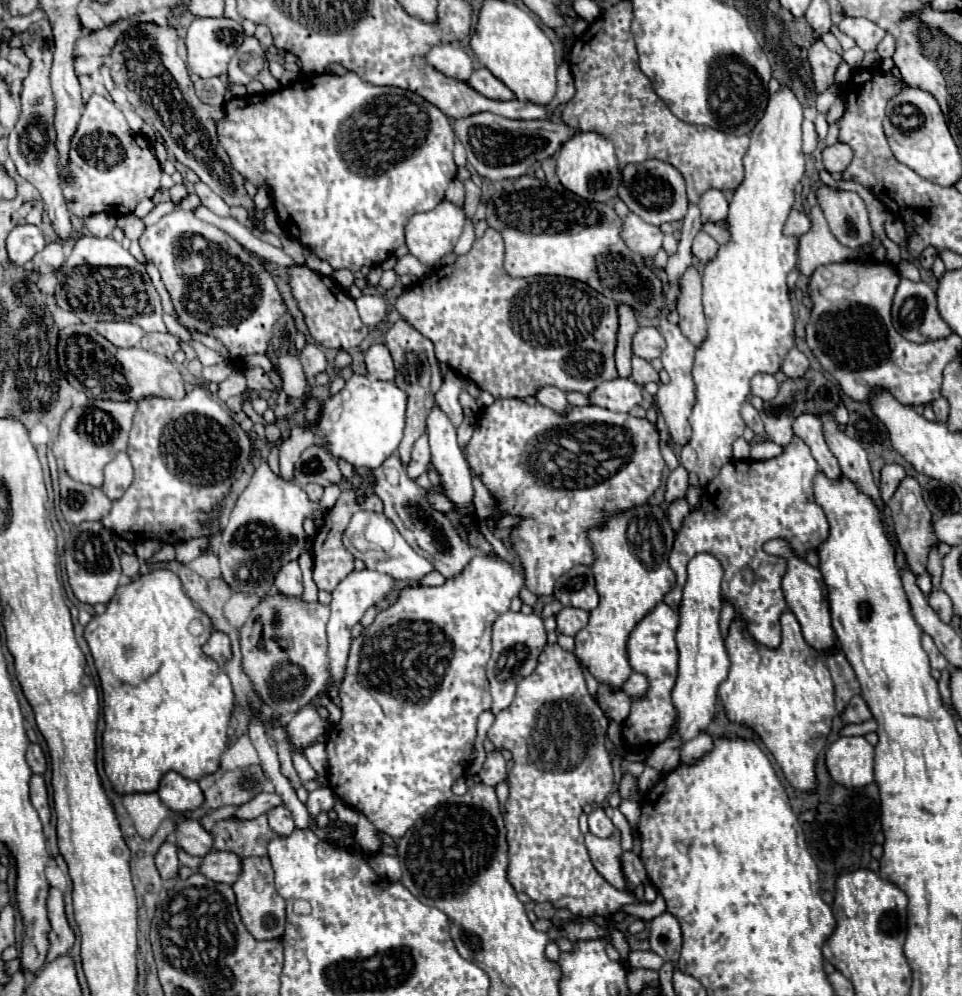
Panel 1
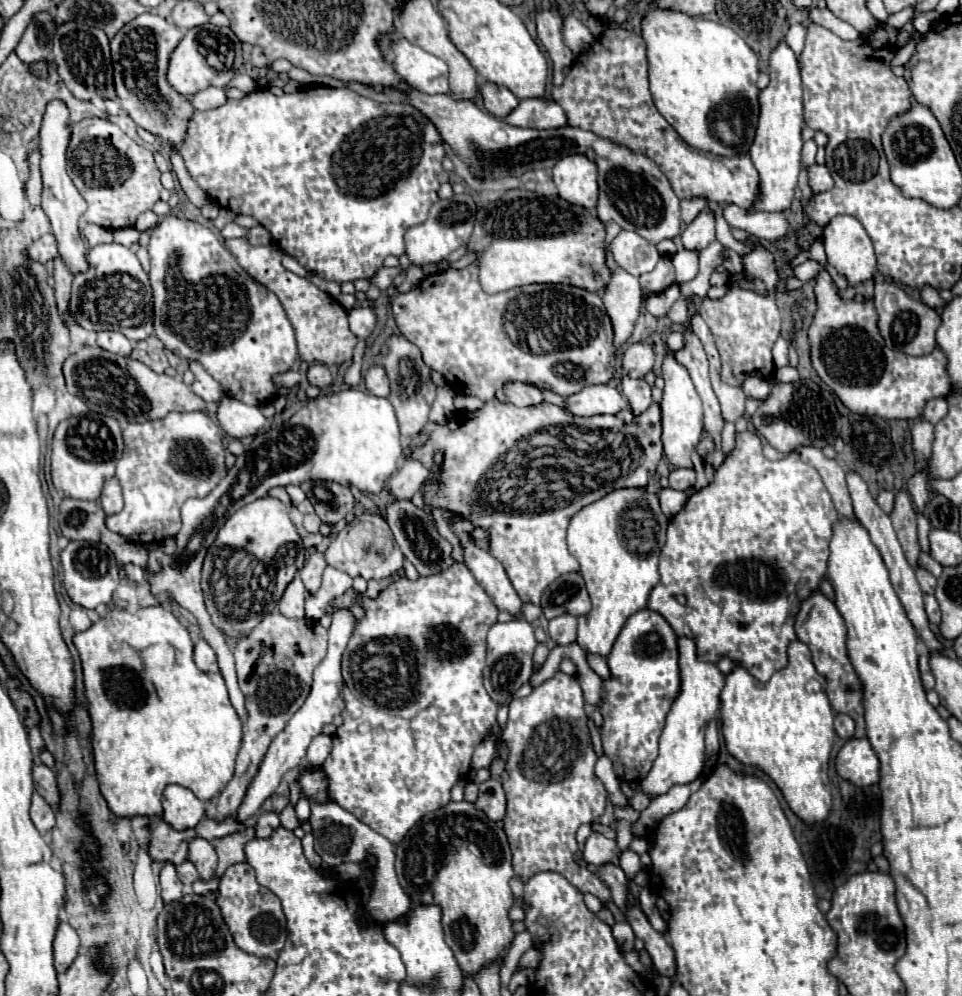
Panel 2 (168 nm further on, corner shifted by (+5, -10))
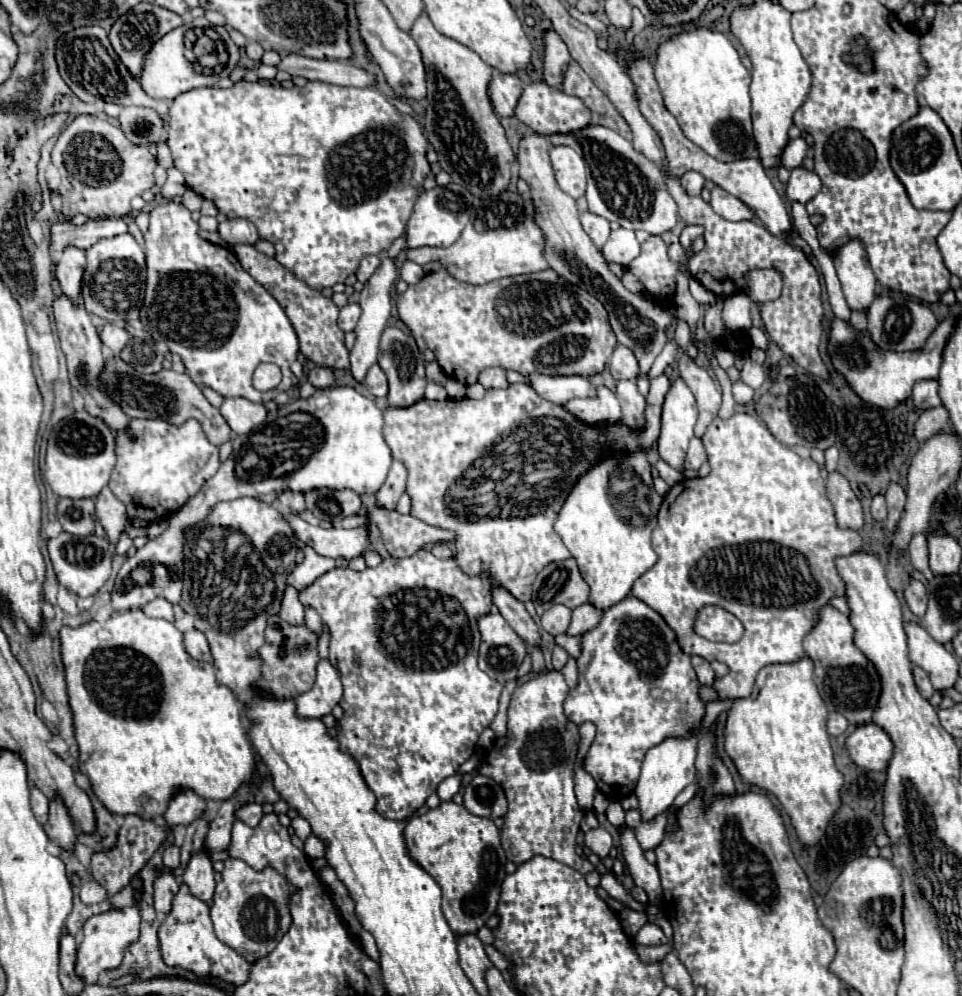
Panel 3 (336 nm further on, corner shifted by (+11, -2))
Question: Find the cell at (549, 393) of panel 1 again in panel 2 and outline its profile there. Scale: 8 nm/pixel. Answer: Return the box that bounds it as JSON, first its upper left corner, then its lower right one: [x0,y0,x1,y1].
[504,382,544,406]

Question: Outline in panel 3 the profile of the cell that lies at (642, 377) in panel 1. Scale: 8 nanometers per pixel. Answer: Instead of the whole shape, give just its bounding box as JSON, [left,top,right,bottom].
[616,380,646,430]

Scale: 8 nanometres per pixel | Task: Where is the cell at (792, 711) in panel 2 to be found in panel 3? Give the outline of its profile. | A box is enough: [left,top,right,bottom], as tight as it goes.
[724,658,844,846]

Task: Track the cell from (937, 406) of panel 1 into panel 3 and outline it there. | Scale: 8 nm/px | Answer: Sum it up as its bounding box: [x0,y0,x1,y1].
[912,380,942,410]

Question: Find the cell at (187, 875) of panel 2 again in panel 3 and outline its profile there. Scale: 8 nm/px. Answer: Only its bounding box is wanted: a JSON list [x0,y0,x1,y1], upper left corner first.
[164,846,180,868]

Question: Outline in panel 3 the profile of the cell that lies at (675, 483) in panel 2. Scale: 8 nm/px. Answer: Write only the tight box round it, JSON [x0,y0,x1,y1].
[686,436,706,470]

